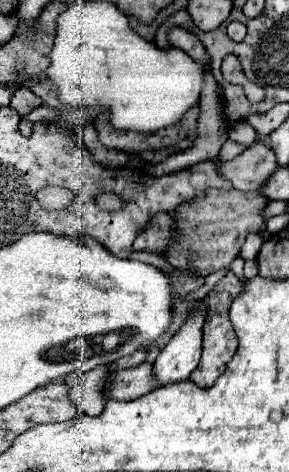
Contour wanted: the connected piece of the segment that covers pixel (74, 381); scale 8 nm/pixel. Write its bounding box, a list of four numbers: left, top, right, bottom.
[66,366,108,416]

